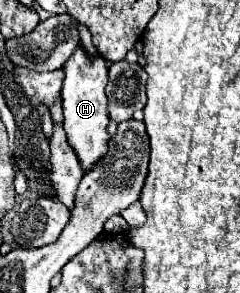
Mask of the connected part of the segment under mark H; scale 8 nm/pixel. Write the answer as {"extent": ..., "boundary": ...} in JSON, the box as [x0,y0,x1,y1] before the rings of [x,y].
{"extent":[62,47,110,171],"boundary":[[[82,47],[76,49],[76,55],[72,55],[72,59],[68,59],[68,67],[64,67],[64,83],[62,83],[62,107],[64,107],[64,131],[68,135],[68,143],[70,147],[76,151],[76,157],[80,161],[80,167],[82,171],[90,171],[106,153],[108,153],[108,141],[110,141],[110,135],[106,131],[108,127],[108,99],[106,99],[106,83],[108,83],[108,63],[96,55],[96,57],[90,57],[88,53],[84,53]]]}

